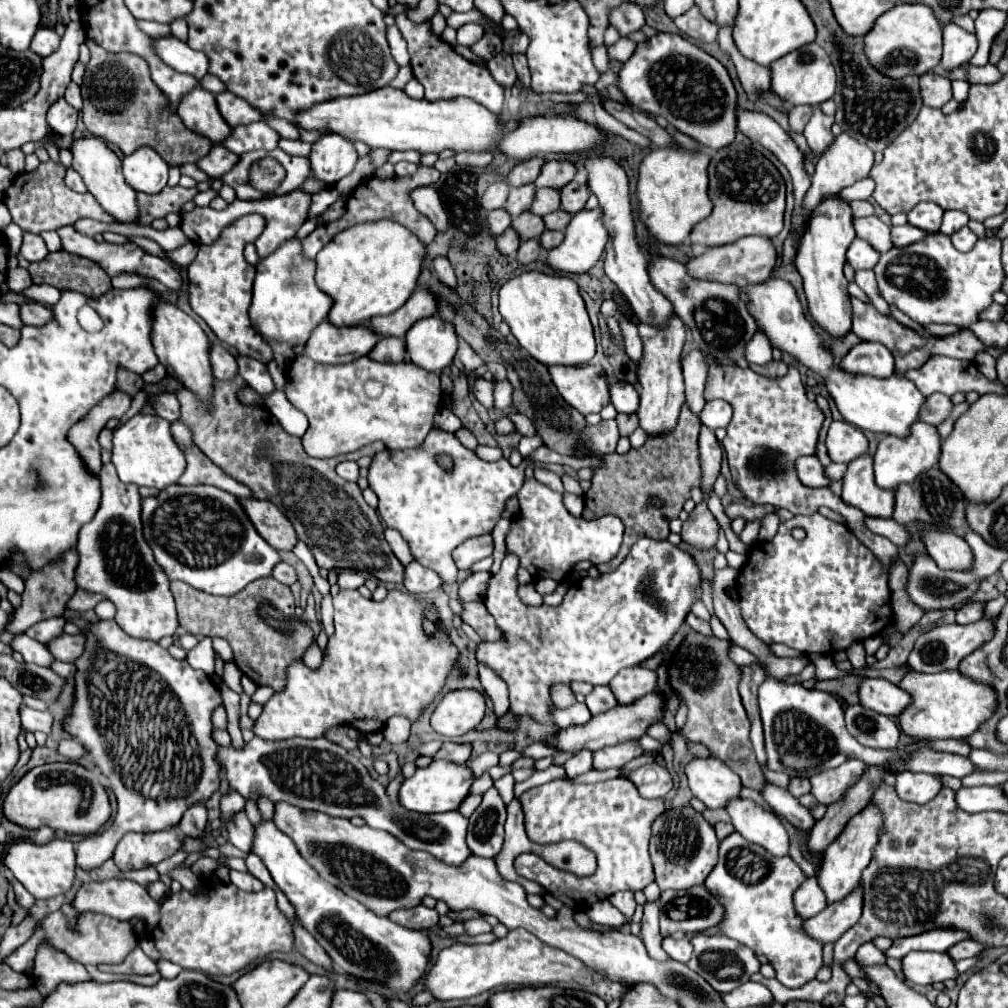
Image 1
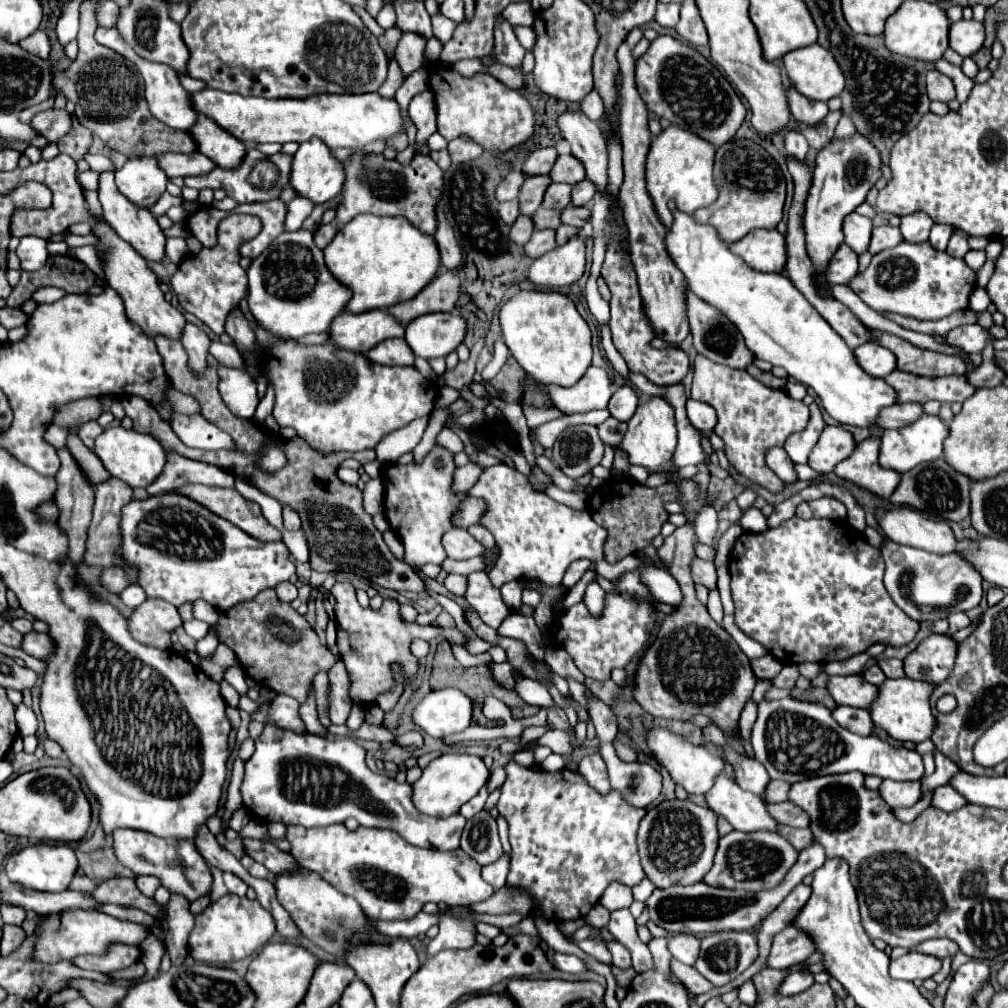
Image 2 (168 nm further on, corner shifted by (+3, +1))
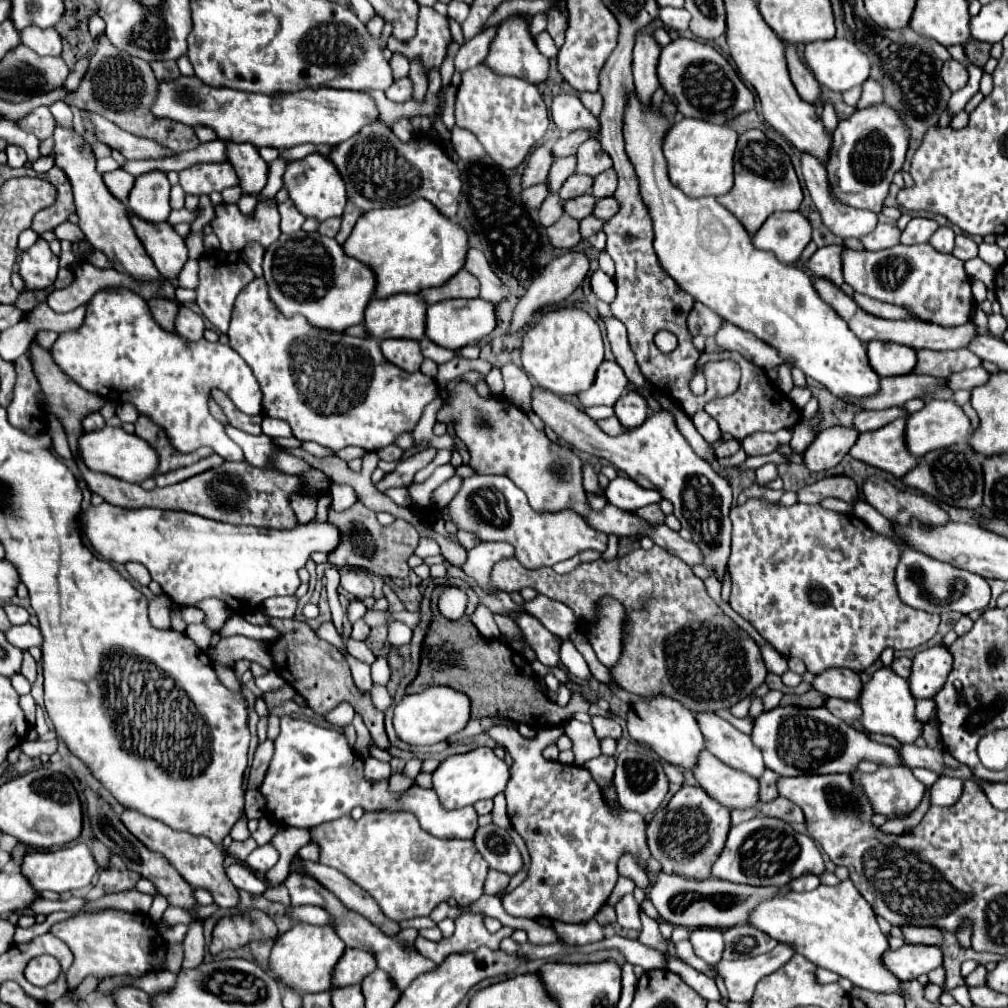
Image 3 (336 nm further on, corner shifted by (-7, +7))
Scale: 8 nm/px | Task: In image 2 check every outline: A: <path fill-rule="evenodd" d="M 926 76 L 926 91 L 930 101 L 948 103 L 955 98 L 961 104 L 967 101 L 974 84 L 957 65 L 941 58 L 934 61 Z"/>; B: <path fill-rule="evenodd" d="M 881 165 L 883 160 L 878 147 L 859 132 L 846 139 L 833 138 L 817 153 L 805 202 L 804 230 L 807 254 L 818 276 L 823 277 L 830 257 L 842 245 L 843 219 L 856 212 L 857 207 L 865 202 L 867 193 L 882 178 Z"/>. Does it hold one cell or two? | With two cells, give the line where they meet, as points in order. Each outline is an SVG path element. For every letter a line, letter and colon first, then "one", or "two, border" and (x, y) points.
A: two, border (934, 69), (946, 74), (950, 78), (956, 97)
B: one

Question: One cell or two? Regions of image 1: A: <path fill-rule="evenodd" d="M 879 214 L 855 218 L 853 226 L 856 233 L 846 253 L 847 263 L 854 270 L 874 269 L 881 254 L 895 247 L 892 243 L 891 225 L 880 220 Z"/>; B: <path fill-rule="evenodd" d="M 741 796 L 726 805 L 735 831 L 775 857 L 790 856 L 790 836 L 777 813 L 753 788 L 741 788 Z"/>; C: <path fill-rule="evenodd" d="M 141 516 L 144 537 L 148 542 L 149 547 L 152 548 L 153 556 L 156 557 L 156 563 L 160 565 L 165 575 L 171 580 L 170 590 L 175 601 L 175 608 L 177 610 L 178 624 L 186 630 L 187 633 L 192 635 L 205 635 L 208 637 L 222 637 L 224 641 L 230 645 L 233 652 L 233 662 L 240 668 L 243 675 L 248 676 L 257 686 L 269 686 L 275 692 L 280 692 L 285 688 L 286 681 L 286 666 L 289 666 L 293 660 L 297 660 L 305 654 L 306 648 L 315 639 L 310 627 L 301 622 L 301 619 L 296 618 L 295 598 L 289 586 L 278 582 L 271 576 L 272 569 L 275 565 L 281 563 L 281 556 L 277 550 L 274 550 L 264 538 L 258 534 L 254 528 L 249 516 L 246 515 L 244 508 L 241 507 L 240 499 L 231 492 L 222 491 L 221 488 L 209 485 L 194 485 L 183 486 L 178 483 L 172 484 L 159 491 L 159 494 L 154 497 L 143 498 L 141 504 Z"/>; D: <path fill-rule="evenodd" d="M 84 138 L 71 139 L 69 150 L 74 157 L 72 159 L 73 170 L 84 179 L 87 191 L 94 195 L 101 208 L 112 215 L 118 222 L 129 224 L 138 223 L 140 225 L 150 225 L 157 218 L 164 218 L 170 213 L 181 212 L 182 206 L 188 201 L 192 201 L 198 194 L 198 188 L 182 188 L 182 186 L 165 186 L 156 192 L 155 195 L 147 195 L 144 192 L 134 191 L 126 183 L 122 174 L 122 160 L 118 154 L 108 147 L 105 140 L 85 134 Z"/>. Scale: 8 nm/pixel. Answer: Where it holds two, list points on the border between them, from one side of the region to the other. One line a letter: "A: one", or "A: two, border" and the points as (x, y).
A: two, border (856, 237), (865, 239), (880, 255)
B: two, border (740, 797), (752, 799), (764, 809), (776, 815)
C: two, border (270, 575), (254, 579), (232, 595), (212, 594), (184, 581), (171, 581)
D: two, border (136, 191), (137, 216), (134, 220), (135, 222)

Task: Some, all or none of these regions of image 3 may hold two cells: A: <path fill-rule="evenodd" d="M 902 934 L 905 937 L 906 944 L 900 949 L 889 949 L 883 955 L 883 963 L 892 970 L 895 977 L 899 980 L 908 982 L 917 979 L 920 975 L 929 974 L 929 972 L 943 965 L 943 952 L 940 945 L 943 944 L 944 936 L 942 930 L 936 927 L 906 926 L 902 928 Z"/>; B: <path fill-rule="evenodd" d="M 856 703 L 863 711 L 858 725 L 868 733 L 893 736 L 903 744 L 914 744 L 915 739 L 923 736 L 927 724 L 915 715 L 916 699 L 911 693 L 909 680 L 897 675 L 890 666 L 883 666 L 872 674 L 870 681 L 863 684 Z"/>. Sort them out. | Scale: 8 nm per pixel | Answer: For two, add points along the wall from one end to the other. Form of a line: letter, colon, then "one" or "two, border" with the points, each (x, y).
A: two, border (906, 944), (919, 943), (939, 946)
B: one

